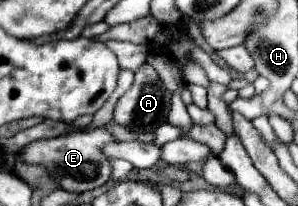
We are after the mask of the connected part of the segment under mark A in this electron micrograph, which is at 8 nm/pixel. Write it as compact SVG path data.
M145 63L135 73L133 87L119 99L113 121L129 127L135 133L155 131L167 123L171 107L171 91L163 85L157 71Z

